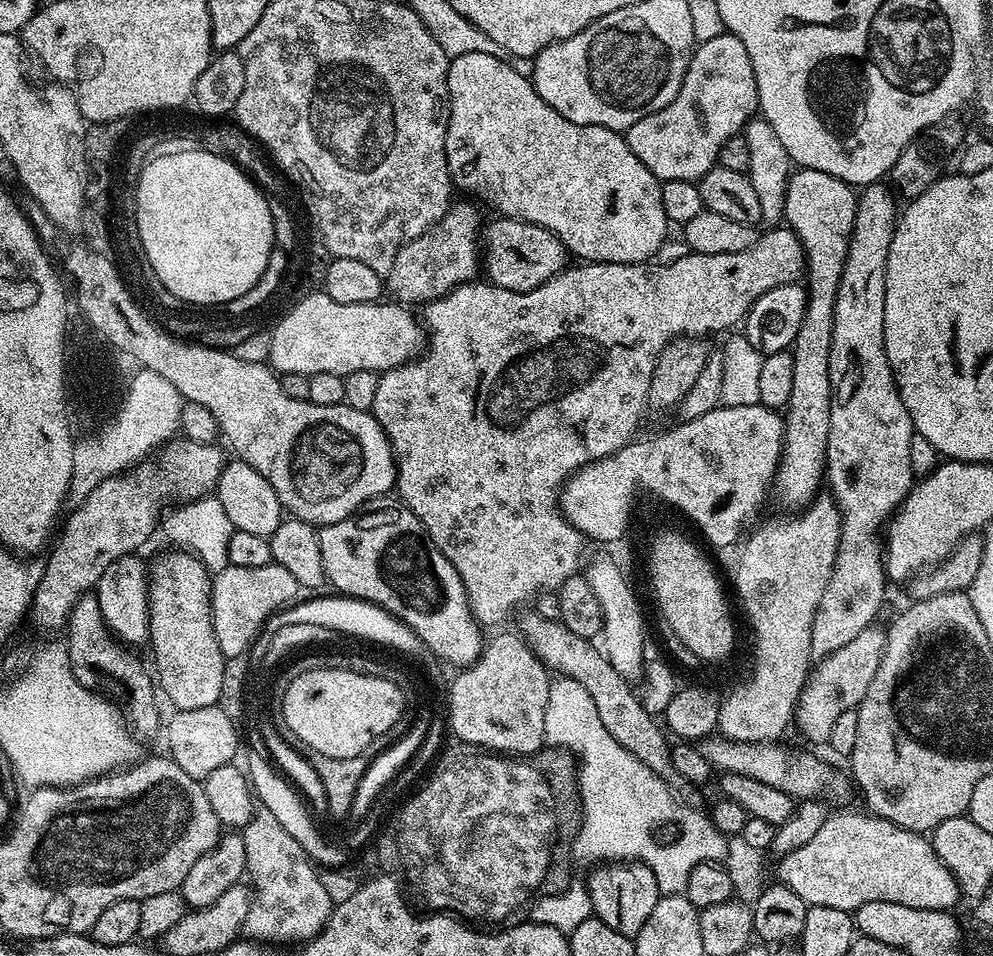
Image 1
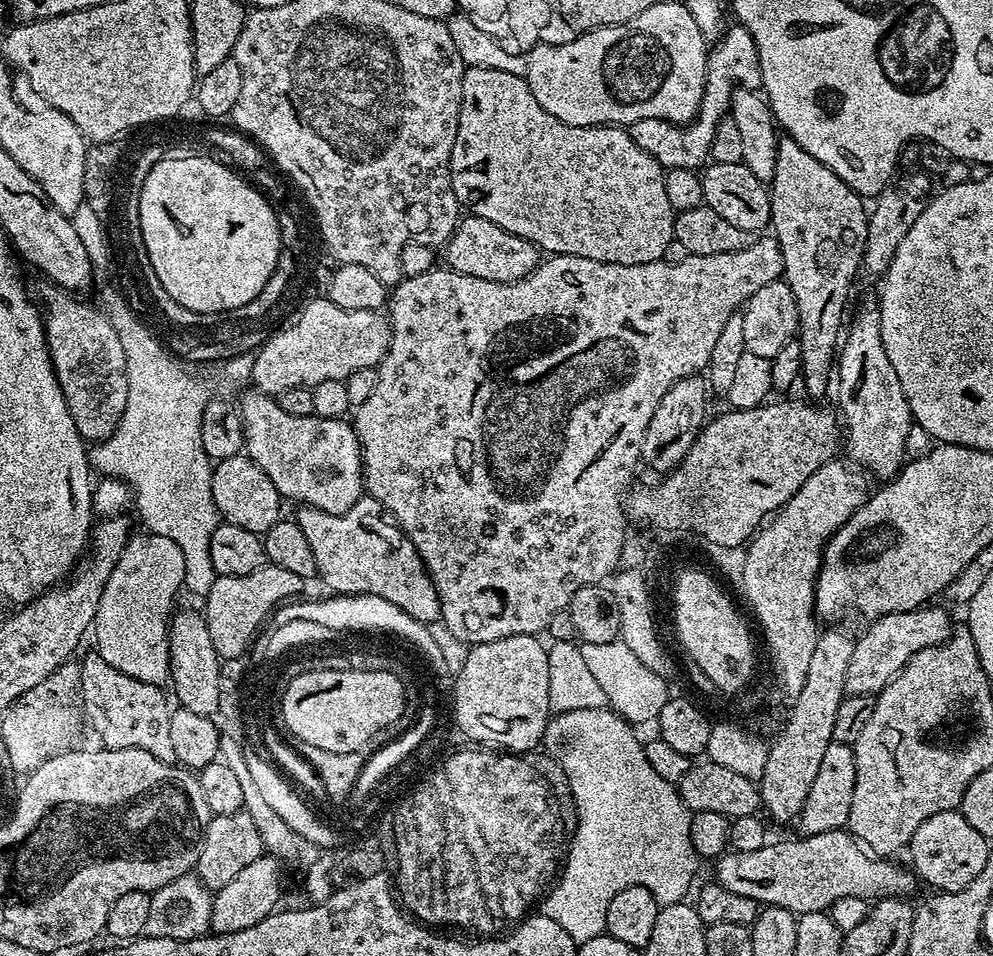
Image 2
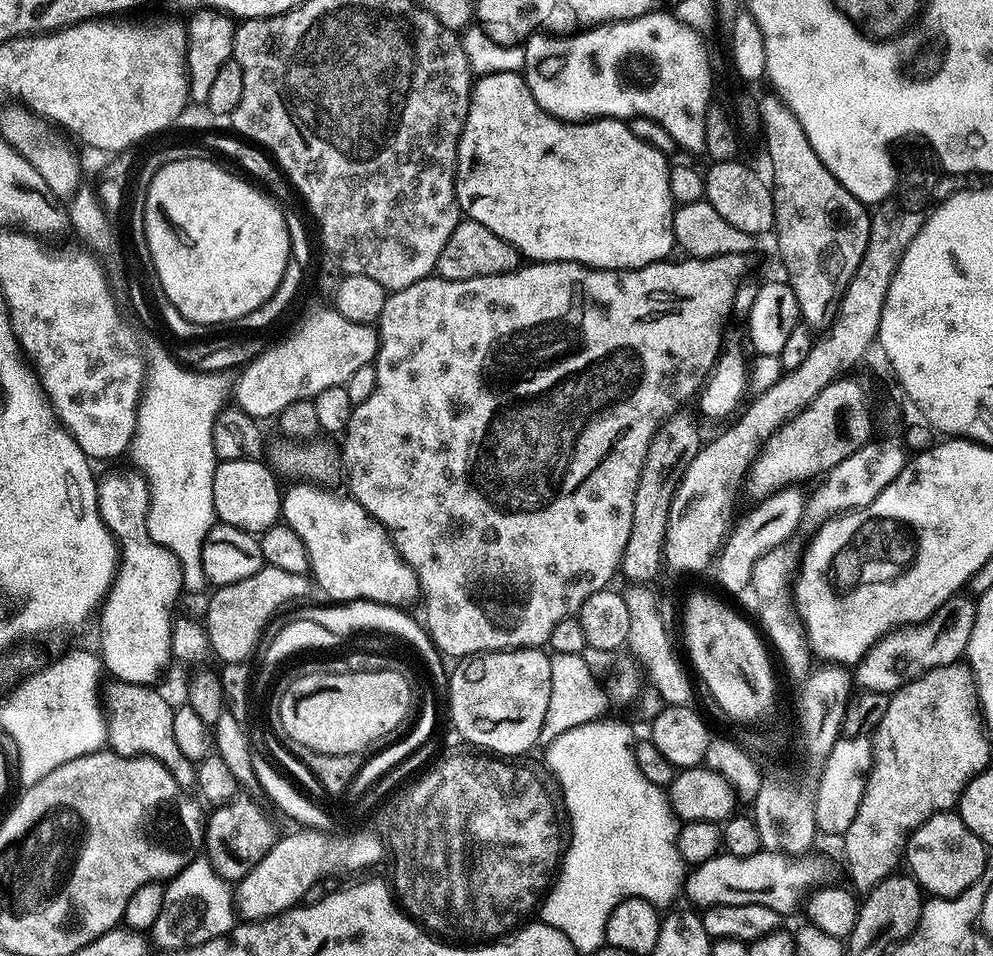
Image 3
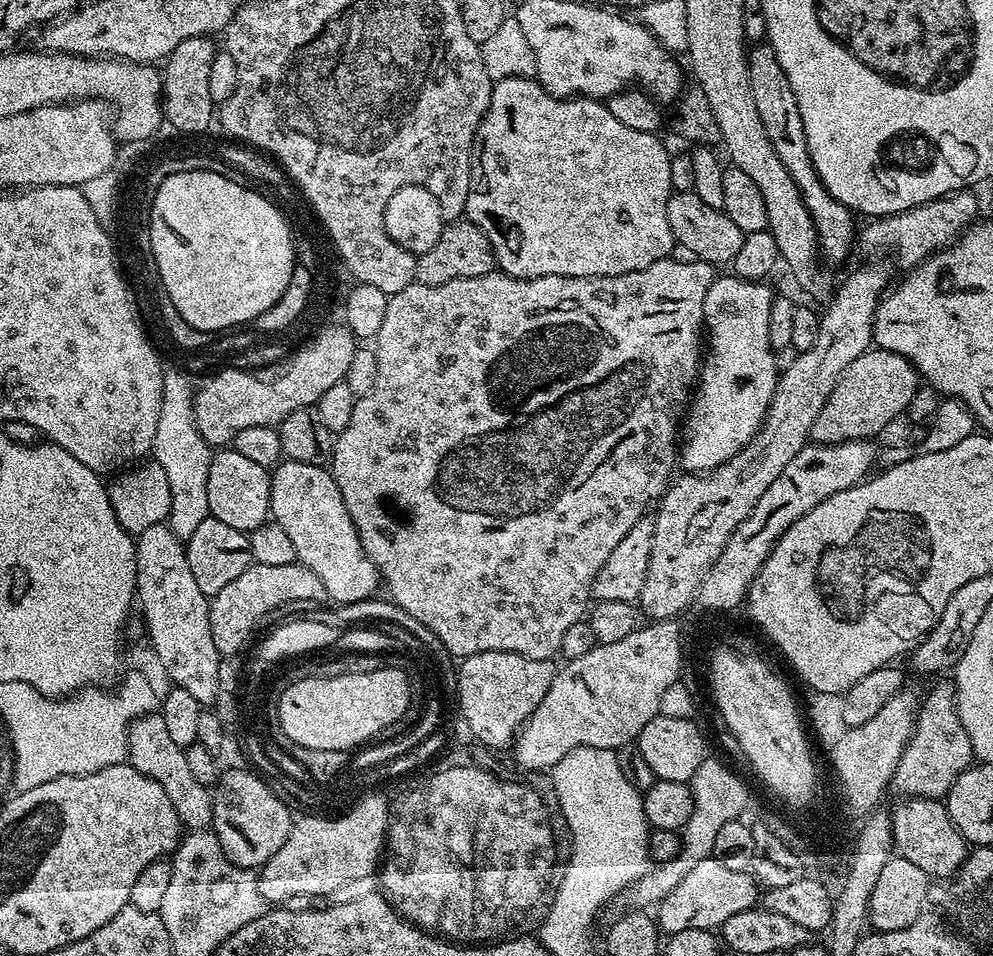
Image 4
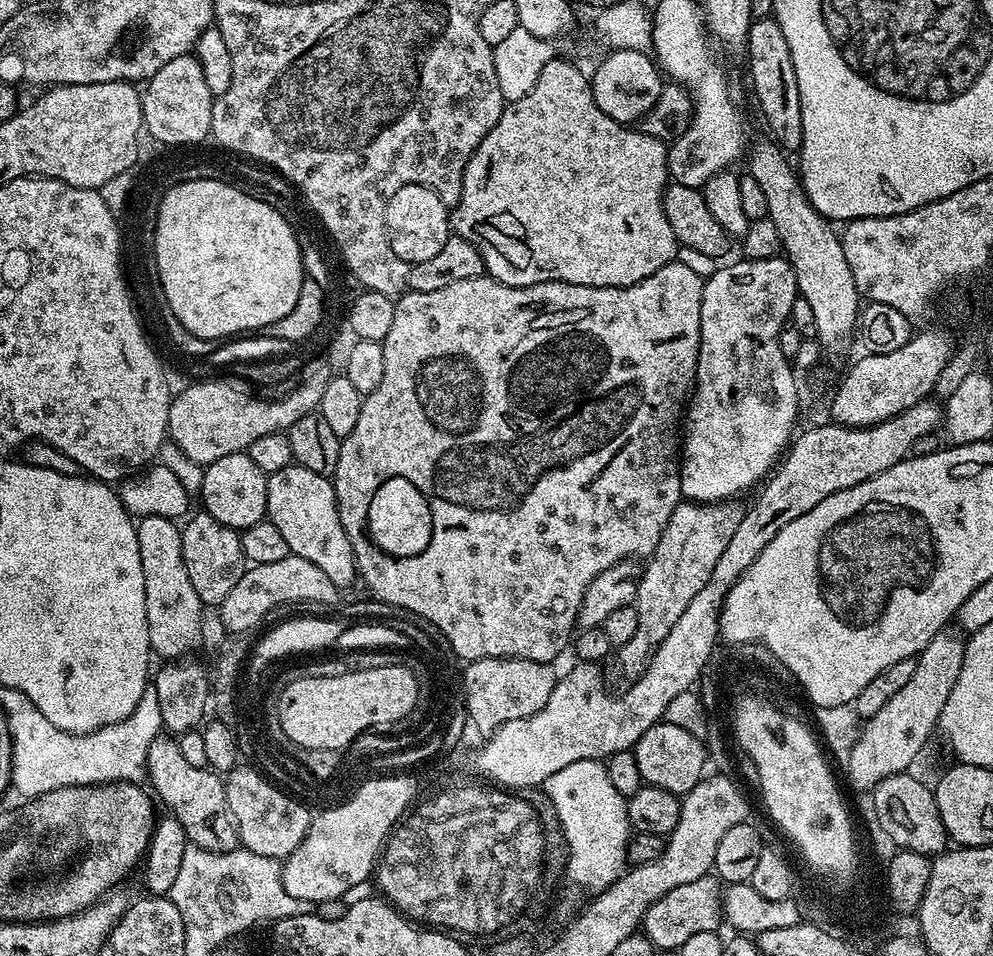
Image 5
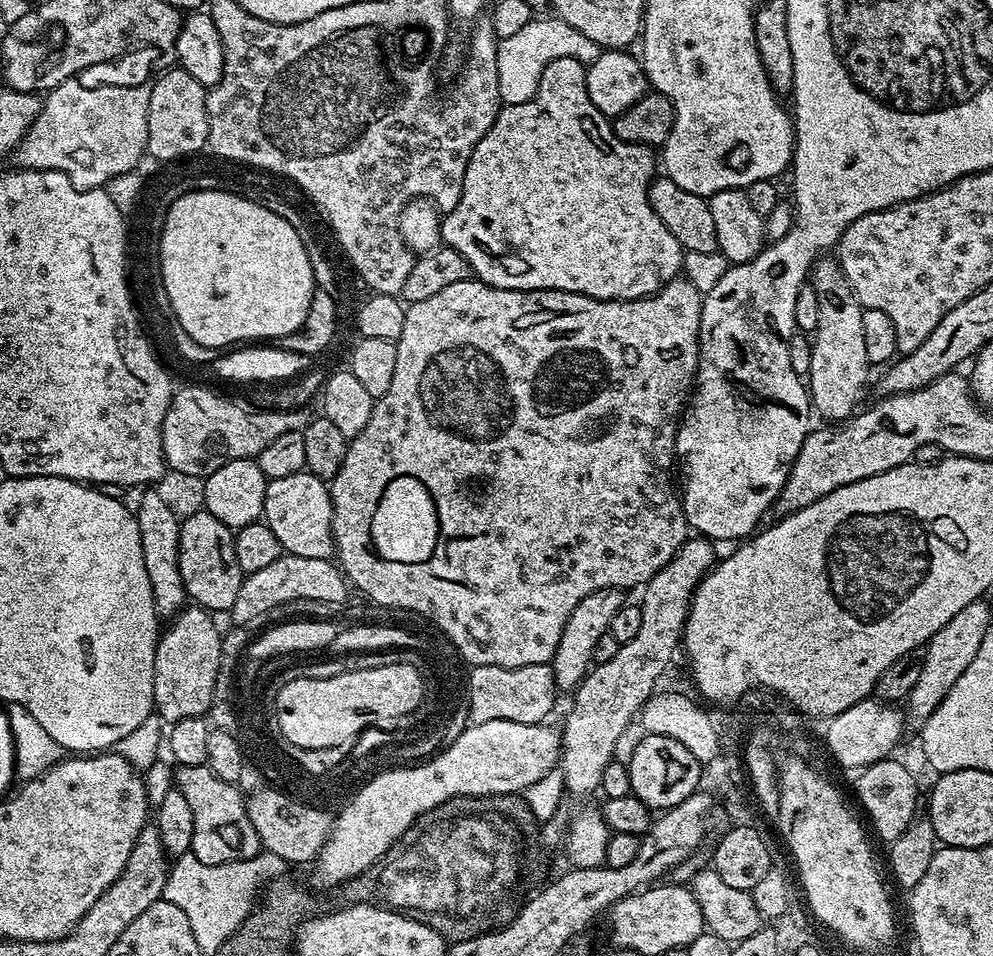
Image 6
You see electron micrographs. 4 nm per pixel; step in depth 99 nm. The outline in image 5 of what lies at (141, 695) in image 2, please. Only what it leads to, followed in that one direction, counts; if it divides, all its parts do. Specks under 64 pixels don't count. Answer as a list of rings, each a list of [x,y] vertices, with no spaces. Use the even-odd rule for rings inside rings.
[[[158,735],[150,744],[147,779],[150,782],[152,780],[151,791],[158,800],[160,795],[159,803],[172,807],[169,808],[171,815],[182,822],[189,841],[195,847],[211,852],[233,852],[241,847],[236,820],[228,805],[221,773],[213,772],[209,767],[190,766],[190,762],[186,762],[186,757],[182,755],[179,743],[171,735]]]

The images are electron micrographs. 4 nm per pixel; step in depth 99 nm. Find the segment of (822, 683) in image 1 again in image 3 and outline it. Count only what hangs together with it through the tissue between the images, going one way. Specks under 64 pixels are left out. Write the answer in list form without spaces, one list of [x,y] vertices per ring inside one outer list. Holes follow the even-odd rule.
[[[957,594],[942,602],[939,610],[921,624],[910,624],[888,632],[855,665],[855,683],[861,689],[891,694],[938,666],[957,663],[968,651],[970,630],[974,630],[976,617],[976,600],[971,595],[964,595]]]

